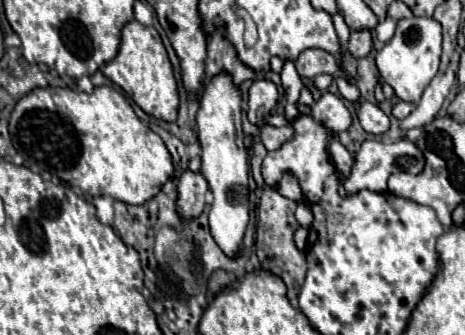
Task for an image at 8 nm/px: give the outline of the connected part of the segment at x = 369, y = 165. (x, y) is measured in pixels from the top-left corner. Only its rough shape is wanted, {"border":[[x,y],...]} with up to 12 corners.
{"border":[[406,138],[366,140],[356,154],[348,194],[386,192],[388,176],[424,168],[424,154]]}

